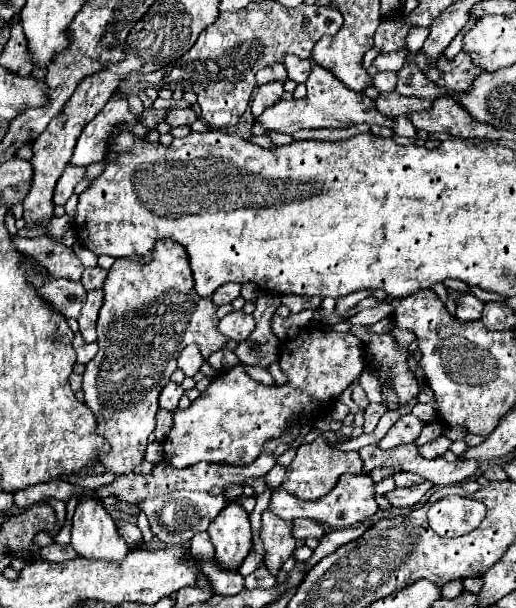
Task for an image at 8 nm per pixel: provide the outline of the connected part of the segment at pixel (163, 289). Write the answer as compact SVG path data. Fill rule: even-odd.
M171 238L155 242L151 262L135 262L133 258L115 260L105 278L103 294L103 306L97 320L99 352L83 372L83 392L85 404L97 418L97 432L111 444L111 450L99 456L99 462L107 474L127 476L135 474L133 470L145 458L147 438L155 430L159 394L175 372L181 350L189 344L199 344L203 356L209 358L209 354L217 352L227 338L223 338L223 334L217 330L217 306L211 302L211 298L199 298L199 294L195 294L187 252L183 246L179 246L179 242L171 242Z

